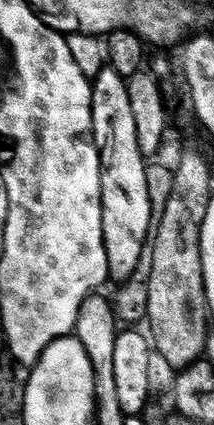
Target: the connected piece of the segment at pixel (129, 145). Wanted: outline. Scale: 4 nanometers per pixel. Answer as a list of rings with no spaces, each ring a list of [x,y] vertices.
[[[111,68],[103,69],[93,81],[92,134],[94,146],[100,151],[103,242],[109,279],[113,283],[124,284],[135,273],[140,262],[140,253],[152,220],[152,206],[147,184],[148,164],[138,146],[127,81]]]

